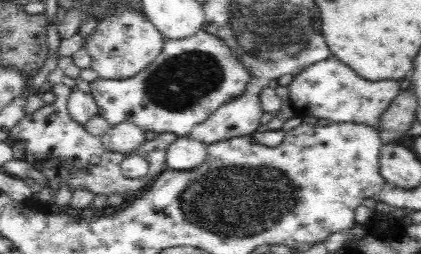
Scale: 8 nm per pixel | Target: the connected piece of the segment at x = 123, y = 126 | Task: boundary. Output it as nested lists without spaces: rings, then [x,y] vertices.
[[[127,121],[111,127],[101,137],[101,142],[104,145],[104,149],[128,156],[138,150],[147,141],[145,133],[138,126]]]

